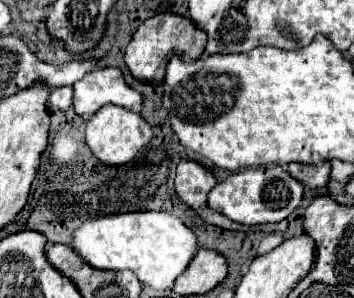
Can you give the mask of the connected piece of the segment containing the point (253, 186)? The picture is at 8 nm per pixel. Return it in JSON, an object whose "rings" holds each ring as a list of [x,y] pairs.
{"rings":[[[258,167],[232,173],[226,181],[218,183],[210,195],[208,205],[226,215],[228,219],[244,225],[262,225],[262,223],[280,223],[290,217],[302,201],[304,187],[282,167]]]}

